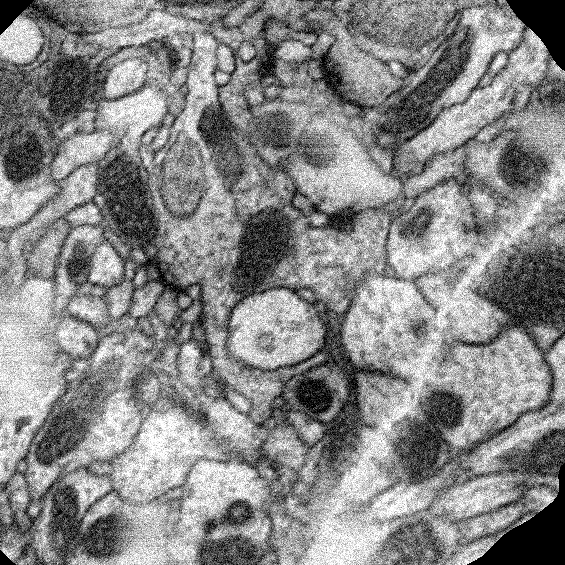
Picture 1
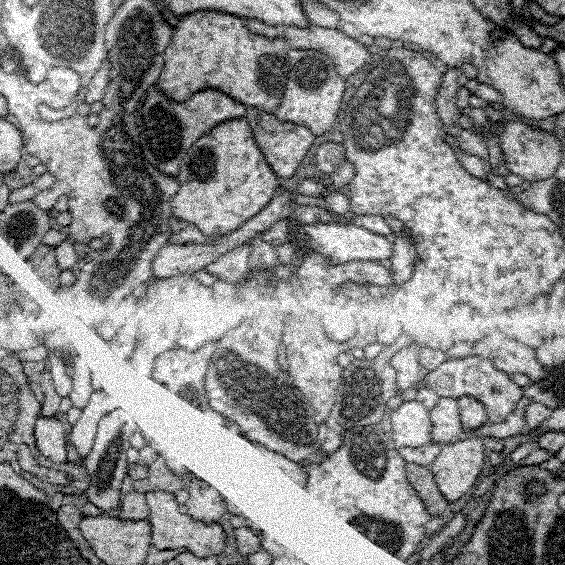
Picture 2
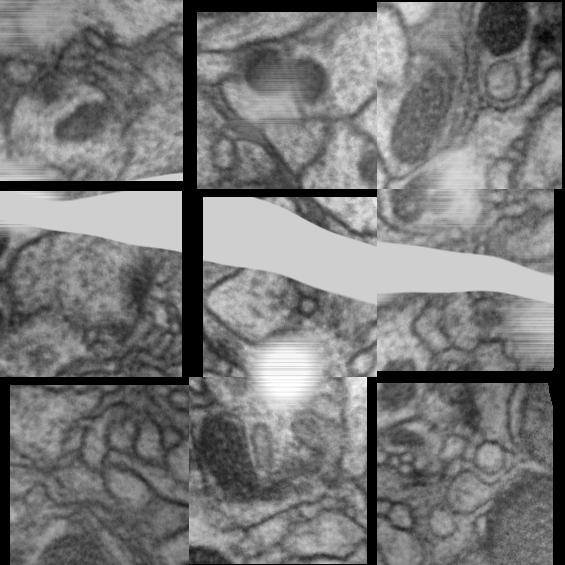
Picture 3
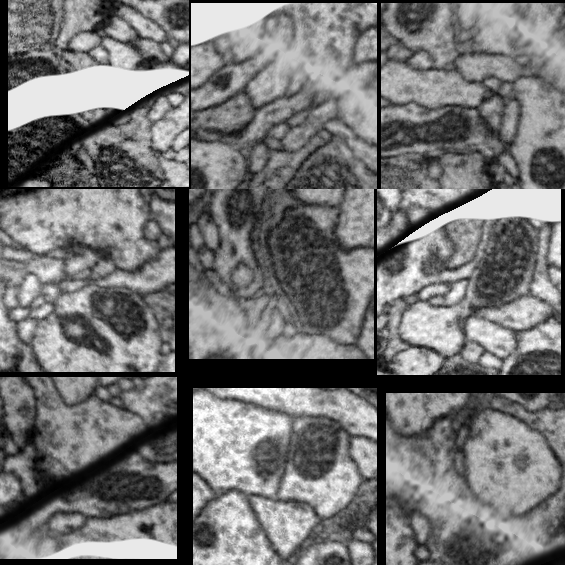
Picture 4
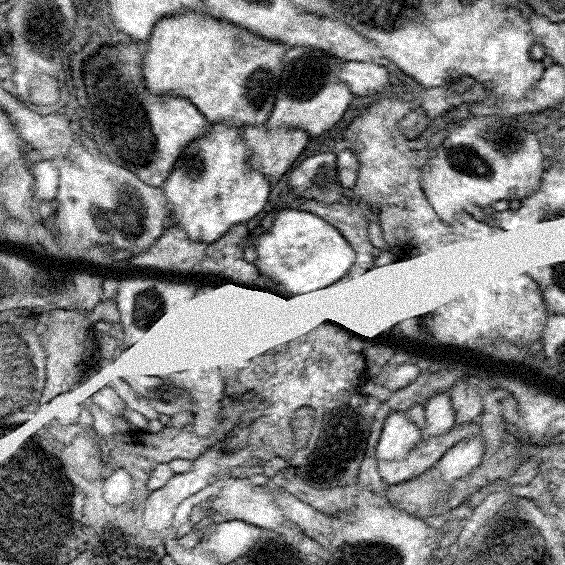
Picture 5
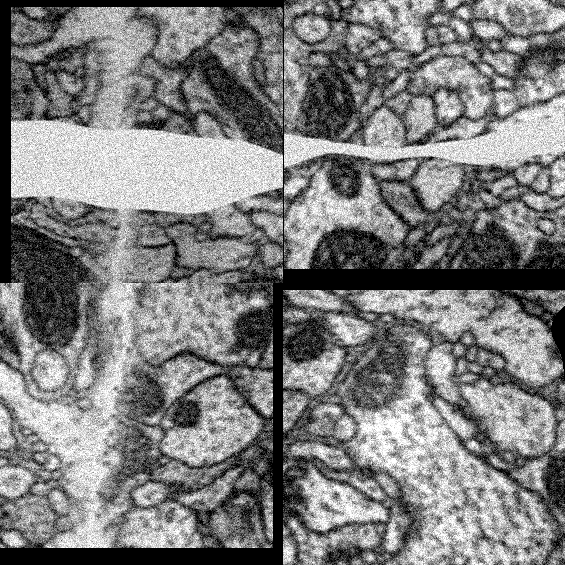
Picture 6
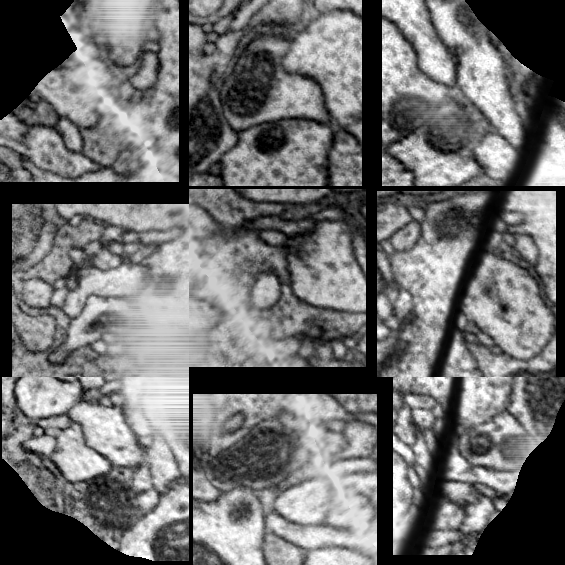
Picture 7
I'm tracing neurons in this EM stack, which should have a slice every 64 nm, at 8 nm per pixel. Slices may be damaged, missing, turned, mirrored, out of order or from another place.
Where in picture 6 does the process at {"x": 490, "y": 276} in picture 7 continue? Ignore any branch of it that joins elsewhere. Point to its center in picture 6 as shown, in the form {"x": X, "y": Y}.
{"x": 527, "y": 425}

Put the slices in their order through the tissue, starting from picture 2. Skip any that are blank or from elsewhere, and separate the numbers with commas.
2, 6, 7, 3, 5, 4, 1

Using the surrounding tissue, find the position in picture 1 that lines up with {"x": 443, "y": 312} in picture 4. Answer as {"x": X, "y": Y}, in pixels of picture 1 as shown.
{"x": 141, "y": 127}

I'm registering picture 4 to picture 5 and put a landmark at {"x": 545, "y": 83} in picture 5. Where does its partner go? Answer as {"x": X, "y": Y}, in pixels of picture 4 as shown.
{"x": 162, "y": 264}

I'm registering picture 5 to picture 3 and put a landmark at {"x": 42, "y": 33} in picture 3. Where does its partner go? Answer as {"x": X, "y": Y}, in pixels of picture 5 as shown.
{"x": 515, "y": 84}

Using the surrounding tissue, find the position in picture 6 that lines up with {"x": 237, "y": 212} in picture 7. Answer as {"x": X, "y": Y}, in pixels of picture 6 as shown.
{"x": 212, "y": 478}

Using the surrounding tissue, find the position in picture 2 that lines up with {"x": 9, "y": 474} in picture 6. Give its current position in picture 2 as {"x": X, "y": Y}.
{"x": 18, "y": 218}

